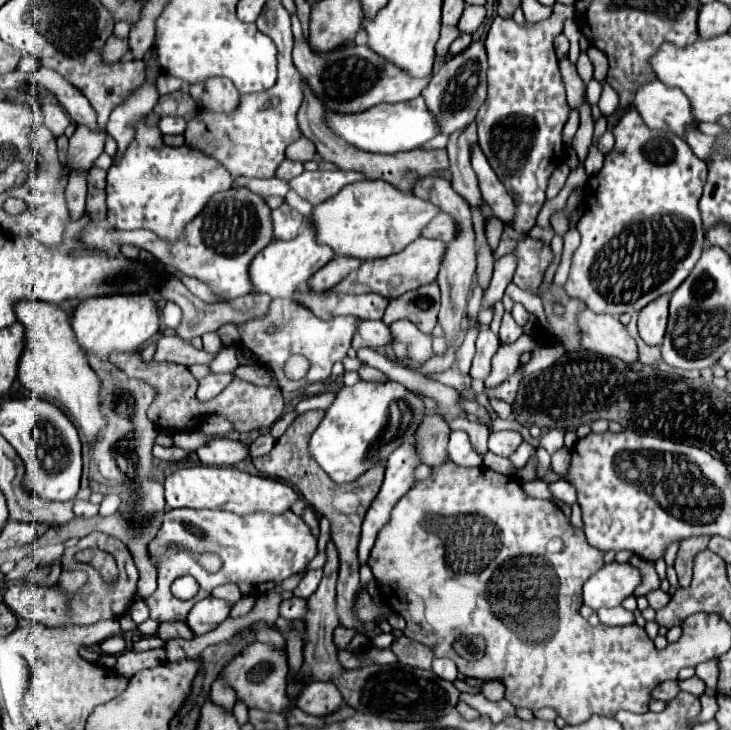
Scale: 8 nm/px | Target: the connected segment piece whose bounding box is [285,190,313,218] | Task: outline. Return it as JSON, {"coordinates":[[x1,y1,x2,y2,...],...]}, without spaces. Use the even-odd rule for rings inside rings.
{"coordinates":[[287,192,287,196,285,196,285,204,289,204,293,210,297,210,301,216,311,216,311,212,313,212,313,208,311,208,311,204,307,204,307,200,303,200,303,198,299,198,299,196,295,196,295,192]]}

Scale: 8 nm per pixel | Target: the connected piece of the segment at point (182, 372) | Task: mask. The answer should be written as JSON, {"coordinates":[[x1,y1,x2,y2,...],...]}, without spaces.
{"coordinates":[[115,356,113,364,123,370,129,378,141,380,149,386,153,386,157,390,155,400,151,402,147,416,151,422,155,422,159,428,167,428,167,430,193,430,201,416,201,404,195,400,195,392,198,388,198,381,191,376,191,372,187,370,187,366,181,364,171,364,171,362,143,362,141,356]]}

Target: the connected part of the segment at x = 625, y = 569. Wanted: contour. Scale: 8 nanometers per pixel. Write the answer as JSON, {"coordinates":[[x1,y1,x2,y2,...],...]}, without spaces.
{"coordinates":[[611,562,593,574,583,586,583,604,591,610,615,608,633,594,639,584,639,570,629,564]]}

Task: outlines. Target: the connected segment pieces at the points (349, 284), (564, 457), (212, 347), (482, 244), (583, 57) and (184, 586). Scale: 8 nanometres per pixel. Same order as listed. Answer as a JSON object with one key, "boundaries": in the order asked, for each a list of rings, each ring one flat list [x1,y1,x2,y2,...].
{"boundaries":[[[421,236,419,240,411,242,403,252,399,252,395,256,365,262,361,268,351,272,351,276,347,276,347,280,343,280,343,284,337,284,331,290,349,292,349,294,377,292,377,294,381,294,385,298,395,298,395,296,401,296,403,292,407,292,411,288,419,288,419,284,433,282,437,278,437,274,439,274,439,264,441,264,445,252,447,252,445,242]],[[561,448,559,452,555,452,551,456,551,464,553,464,553,472,555,474,565,476,569,472,569,466,571,466,571,452,567,448]],[[209,332,209,334,203,336,203,350,205,350,205,352,217,354,221,348,223,348,223,342,221,342,221,338,217,336,217,332]],[[471,208,471,218,473,218,473,230,475,230,475,252,477,252,477,278,483,288,487,288,493,272,493,254,487,244,485,236,485,218,479,212,479,208]],[[581,52,581,54,579,54,577,70,579,70,579,76,583,78,583,82,585,82,585,84,593,78,593,64,591,64,591,60,587,58,587,54,585,54,585,52]],[[181,576,171,584,171,594,179,600,189,600,195,596,195,592,199,590,197,582,191,576]]]}

